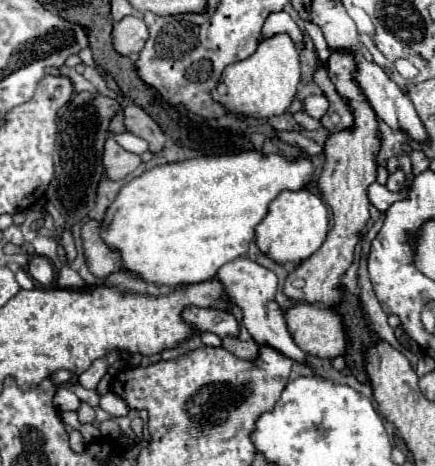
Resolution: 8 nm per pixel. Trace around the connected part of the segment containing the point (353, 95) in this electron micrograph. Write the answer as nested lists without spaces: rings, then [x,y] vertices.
[[[332,52],[328,60],[328,76],[336,84],[336,90],[340,96],[350,100],[350,106],[354,108],[354,128],[342,130],[328,136],[328,142],[324,146],[324,170],[320,174],[318,186],[322,192],[324,202],[334,212],[334,226],[328,232],[324,244],[318,252],[314,252],[308,260],[304,260],[292,274],[286,278],[284,292],[294,302],[308,300],[308,302],[322,302],[326,306],[334,306],[342,298],[342,282],[340,276],[348,270],[354,258],[354,246],[360,238],[360,230],[366,226],[370,214],[368,214],[368,194],[366,188],[376,182],[376,154],[380,150],[378,140],[378,122],[372,106],[366,102],[362,90],[352,80],[352,74],[356,70],[356,62],[350,52]]]

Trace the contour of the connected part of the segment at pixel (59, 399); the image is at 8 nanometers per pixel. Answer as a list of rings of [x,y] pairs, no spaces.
[[[58,388],[54,394],[54,406],[58,406],[58,410],[78,410],[80,408],[80,400],[74,392],[70,392],[68,388]]]

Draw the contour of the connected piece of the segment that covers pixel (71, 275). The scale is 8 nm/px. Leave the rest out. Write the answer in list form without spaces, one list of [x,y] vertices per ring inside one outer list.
[[[62,266],[62,270],[58,272],[58,286],[60,286],[60,288],[72,288],[72,290],[78,290],[78,288],[86,286],[86,282],[78,276],[78,272],[70,270],[68,266]]]

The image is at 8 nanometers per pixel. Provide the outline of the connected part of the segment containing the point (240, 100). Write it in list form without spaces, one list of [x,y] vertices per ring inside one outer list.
[[[276,34],[272,38],[262,40],[250,58],[226,66],[226,70],[222,72],[222,82],[226,86],[217,84],[212,91],[217,91],[221,95],[225,95],[228,91],[226,96],[216,96],[216,100],[230,114],[238,118],[246,118],[246,116],[248,118],[272,118],[272,116],[284,114],[288,106],[292,104],[296,86],[300,82],[300,52],[296,50],[288,34]]]

